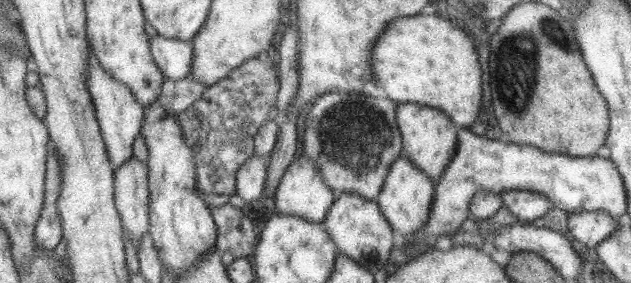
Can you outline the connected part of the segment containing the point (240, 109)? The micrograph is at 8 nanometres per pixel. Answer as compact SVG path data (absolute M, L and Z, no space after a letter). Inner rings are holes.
M272 53L245 60L239 67L232 69L223 79L205 88L201 97L193 105L176 115L185 145L193 154L195 163L196 188L203 195L219 194L233 196L235 194L235 175L241 165L251 159L254 154L253 137L257 128L265 120L279 119L279 111L275 107L276 95L280 83L275 55Z

